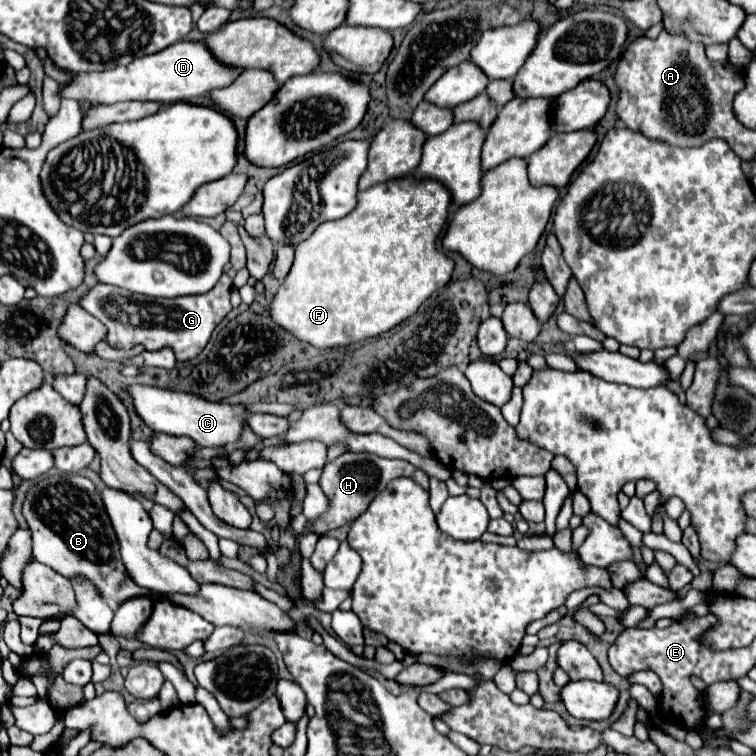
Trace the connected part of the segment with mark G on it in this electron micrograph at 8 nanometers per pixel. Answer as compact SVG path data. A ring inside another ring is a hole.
M222 277L214 289L204 295L188 295L176 299L152 299L146 295L122 291L120 287L98 283L82 295L80 307L108 327L106 341L112 347L132 349L134 345L142 345L146 351L168 347L174 351L178 361L190 361L204 351L212 331L232 311L230 291L232 277Z

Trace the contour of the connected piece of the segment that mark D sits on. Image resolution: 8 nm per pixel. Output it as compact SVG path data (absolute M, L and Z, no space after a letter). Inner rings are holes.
M180 41L156 55L134 59L126 67L104 69L100 73L80 73L72 77L72 83L60 89L62 97L74 101L90 101L96 105L114 105L118 101L162 101L176 103L210 93L220 87L228 87L244 69L220 63L212 51L200 41Z

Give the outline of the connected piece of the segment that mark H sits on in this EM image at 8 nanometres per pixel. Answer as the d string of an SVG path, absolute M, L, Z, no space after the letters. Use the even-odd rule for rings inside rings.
M344 453L344 455L340 455L334 461L330 461L330 463L324 465L320 481L318 481L320 489L324 491L324 495L330 501L328 509L316 521L312 521L312 523L306 517L294 517L294 519L290 519L292 527L296 529L296 533L312 531L316 535L324 535L324 533L328 533L332 529L338 529L338 527L342 527L346 523L352 523L354 519L358 519L368 509L370 501L380 491L384 491L384 487L392 479L398 479L398 477L410 477L420 487L428 489L428 475L422 469L410 465L408 461L402 461L402 459L384 459L384 457L376 457L372 453Z

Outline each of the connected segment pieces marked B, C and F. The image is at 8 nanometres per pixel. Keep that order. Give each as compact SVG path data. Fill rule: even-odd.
M62 473L52 475L50 479L42 479L42 485L36 485L26 493L22 515L28 523L28 529L32 531L32 553L36 561L48 565L68 579L92 579L112 609L118 609L120 603L136 595L148 595L154 599L150 591L138 587L126 575L112 523L104 513L100 493L88 477Z
M130 385L126 387L128 395L132 397L134 411L142 419L144 425L148 425L156 433L168 433L176 437L190 437L200 447L224 447L226 443L232 443L240 437L242 427L246 425L246 417L250 415L242 405L224 405L224 403L212 403L202 397L170 391L170 389L158 389L148 385Z
M412 175L388 179L358 193L358 207L344 219L322 223L304 243L296 245L296 259L272 301L272 319L296 339L318 349L350 345L366 337L376 337L402 323L438 289L454 271L454 259L436 247L440 231L448 219L452 195L440 183L420 183Z

